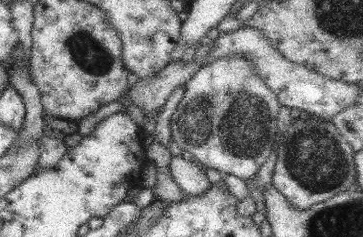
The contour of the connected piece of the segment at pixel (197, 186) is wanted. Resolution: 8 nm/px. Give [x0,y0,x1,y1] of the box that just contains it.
[169,155,211,196]

